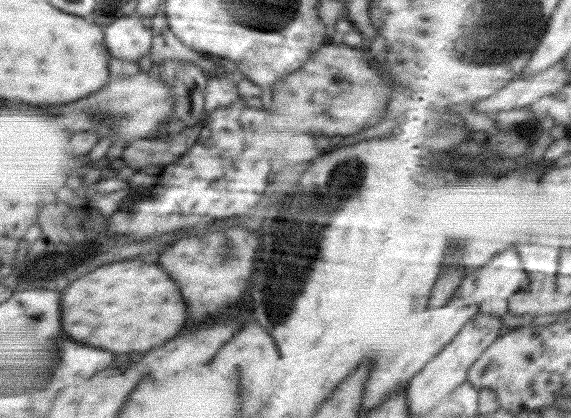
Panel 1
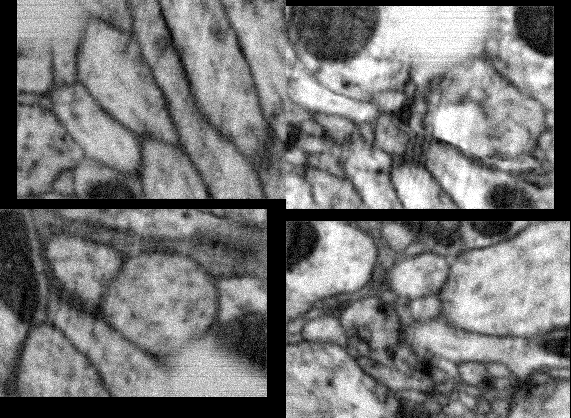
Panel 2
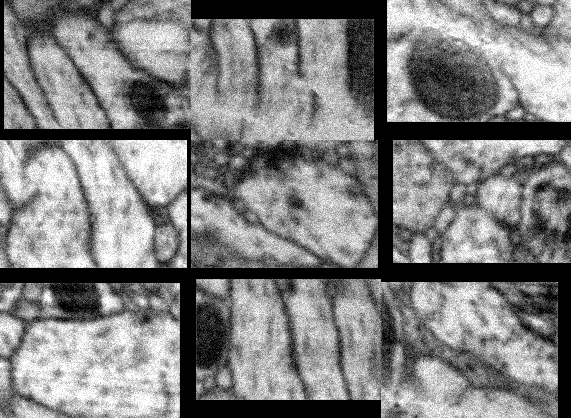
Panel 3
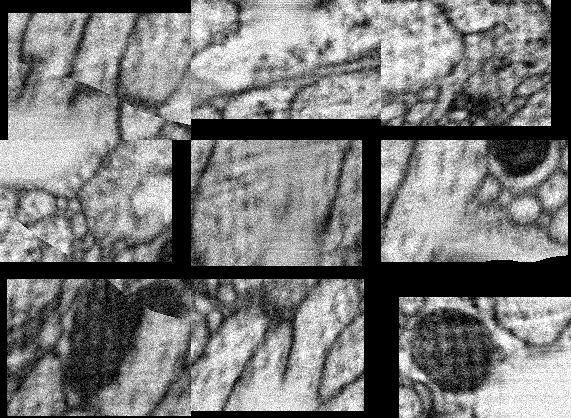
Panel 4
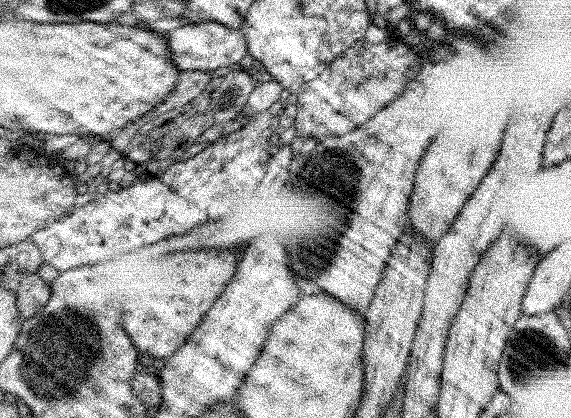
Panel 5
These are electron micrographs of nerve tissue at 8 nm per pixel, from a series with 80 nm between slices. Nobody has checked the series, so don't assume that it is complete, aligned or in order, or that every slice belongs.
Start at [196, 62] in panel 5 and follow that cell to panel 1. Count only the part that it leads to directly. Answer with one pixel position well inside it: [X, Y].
[127, 39]

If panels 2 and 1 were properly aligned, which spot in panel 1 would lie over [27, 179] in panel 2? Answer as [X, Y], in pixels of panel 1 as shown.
[523, 395]

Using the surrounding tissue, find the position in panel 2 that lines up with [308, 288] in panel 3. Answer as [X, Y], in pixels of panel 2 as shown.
[215, 141]

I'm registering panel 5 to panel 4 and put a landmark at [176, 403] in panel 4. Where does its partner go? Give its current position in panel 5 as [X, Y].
[394, 294]

